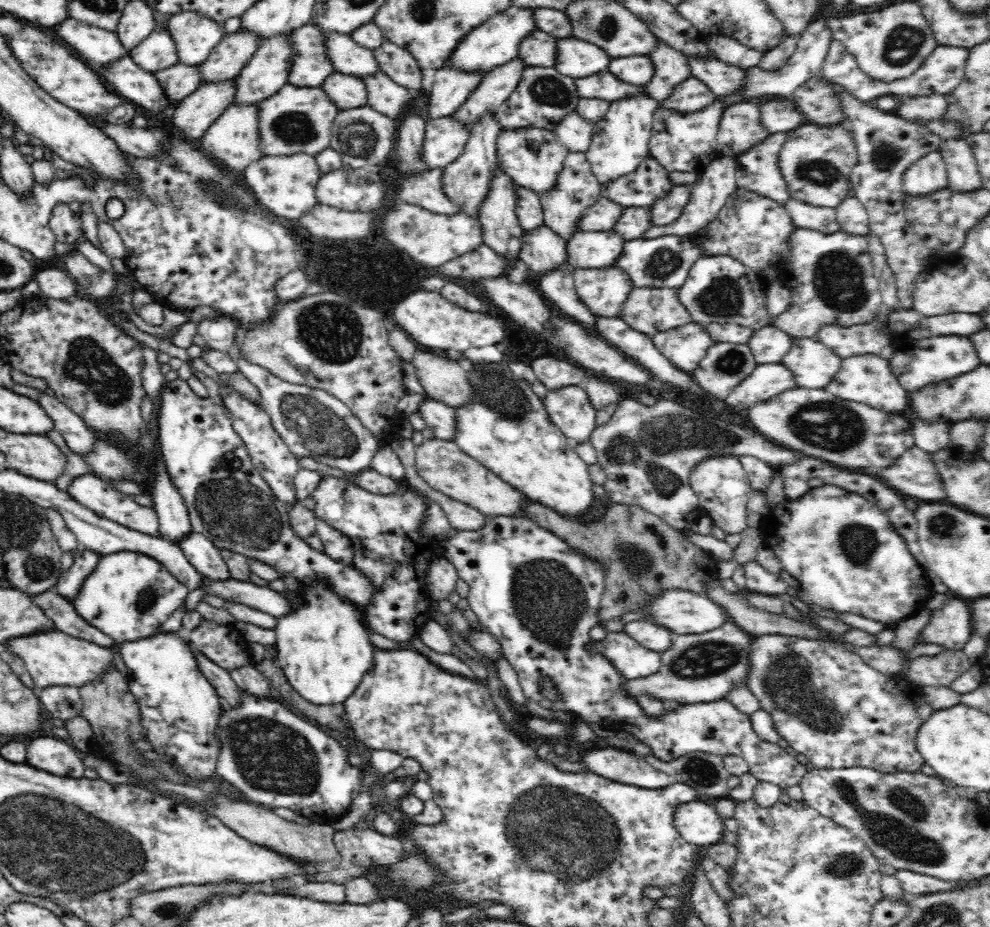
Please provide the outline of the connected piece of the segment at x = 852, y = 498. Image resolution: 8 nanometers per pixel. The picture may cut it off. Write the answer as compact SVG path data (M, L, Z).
M828 484L812 488L796 500L780 502L762 519L758 529L763 544L774 551L782 568L796 578L806 592L803 594L798 590L804 604L816 604L834 612L858 614L884 624L898 623L924 609L934 592L922 564L913 557L902 535L894 532L887 516L882 516L880 512L878 506L862 496Z

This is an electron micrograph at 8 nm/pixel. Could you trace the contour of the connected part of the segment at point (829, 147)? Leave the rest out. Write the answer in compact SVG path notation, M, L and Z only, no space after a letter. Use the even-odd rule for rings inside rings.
M810 123L787 133L778 166L792 199L835 210L851 195L850 173L857 160L857 148L850 131L843 126L824 127Z

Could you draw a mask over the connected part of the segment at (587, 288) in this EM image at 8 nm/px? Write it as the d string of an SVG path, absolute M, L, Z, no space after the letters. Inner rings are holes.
M620 267L573 269L576 292L581 301L598 317L621 317L632 292L632 279Z

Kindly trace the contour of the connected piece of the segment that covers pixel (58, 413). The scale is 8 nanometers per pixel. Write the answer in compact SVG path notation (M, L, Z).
M34 389L35 399L51 419L54 419L56 430L66 441L69 452L83 455L91 451L95 441L95 435L88 425L82 421L71 408L68 408L62 401L50 396L41 390Z

